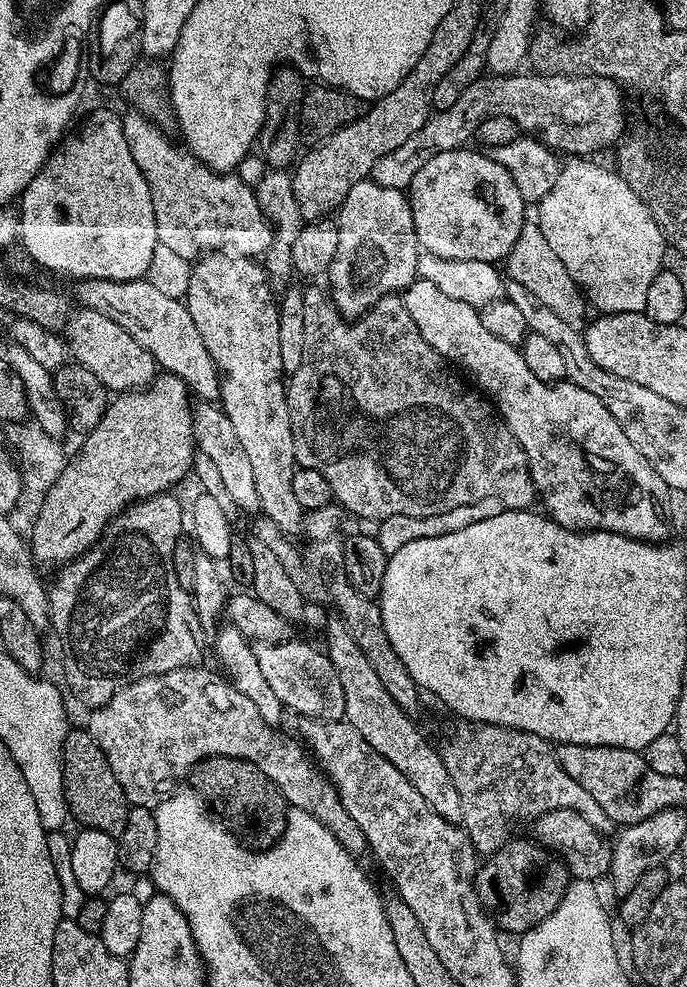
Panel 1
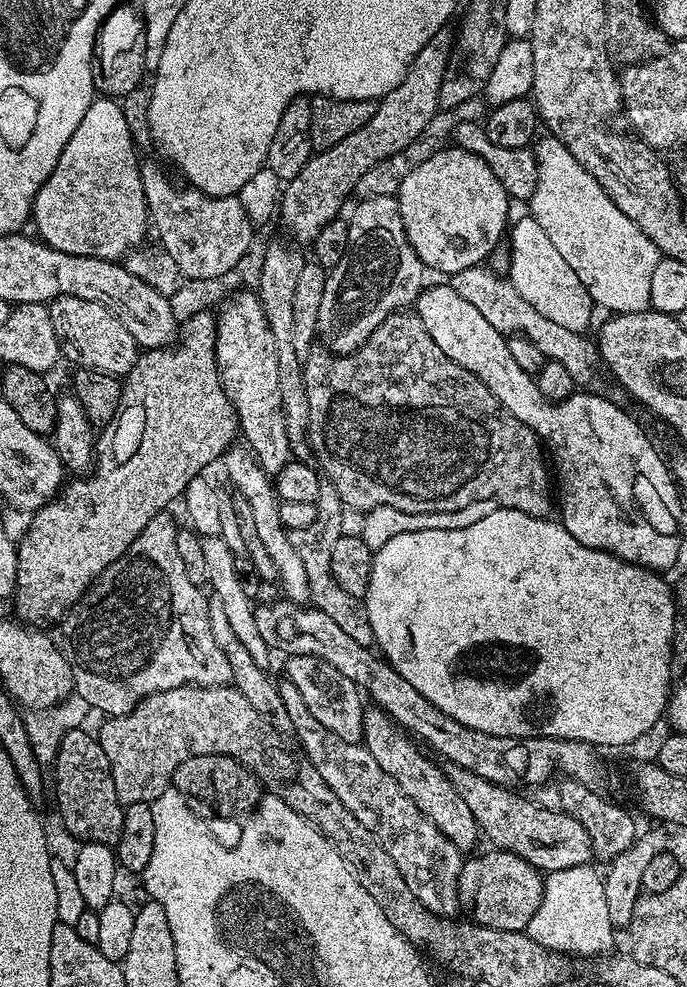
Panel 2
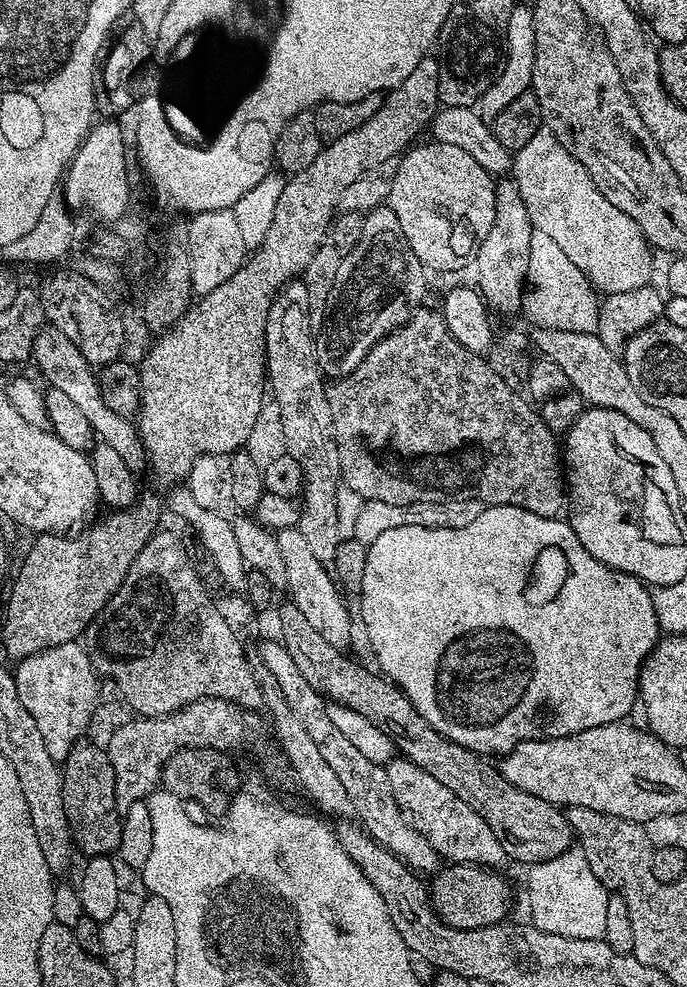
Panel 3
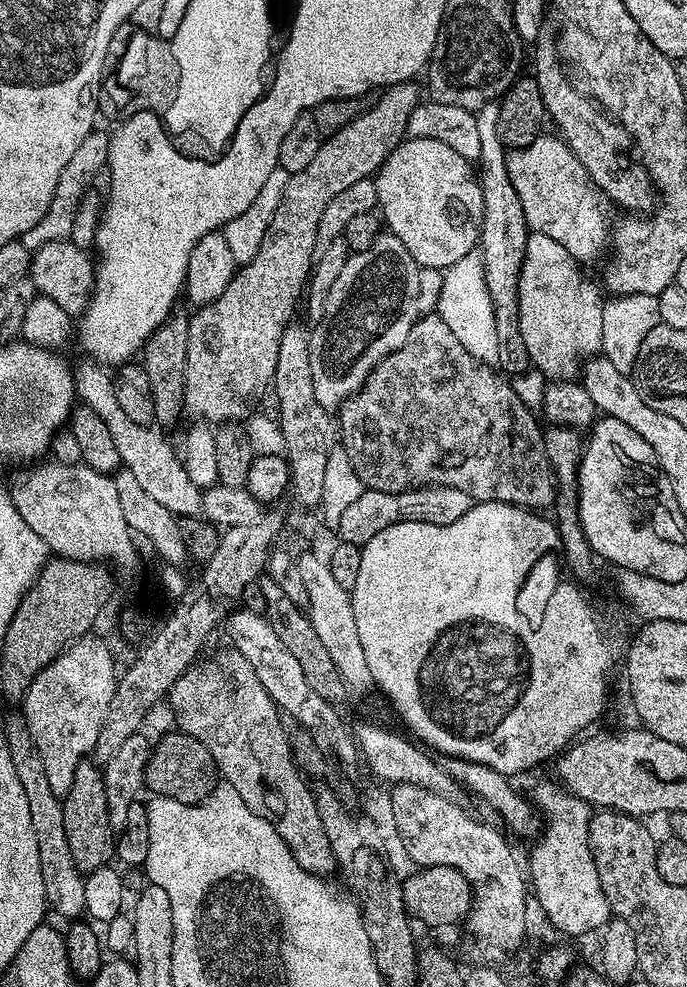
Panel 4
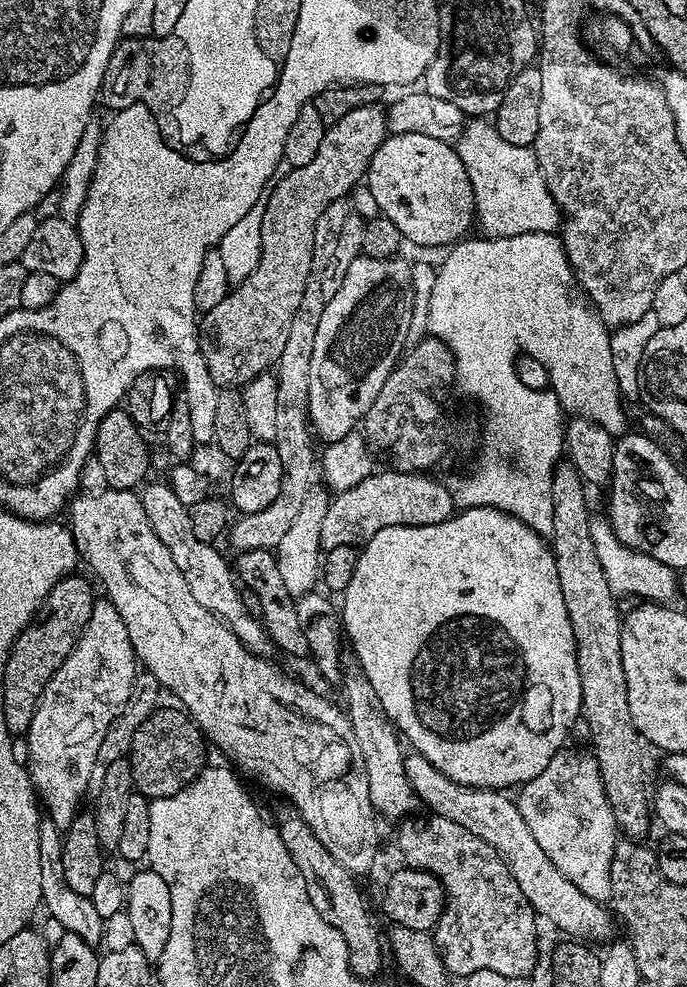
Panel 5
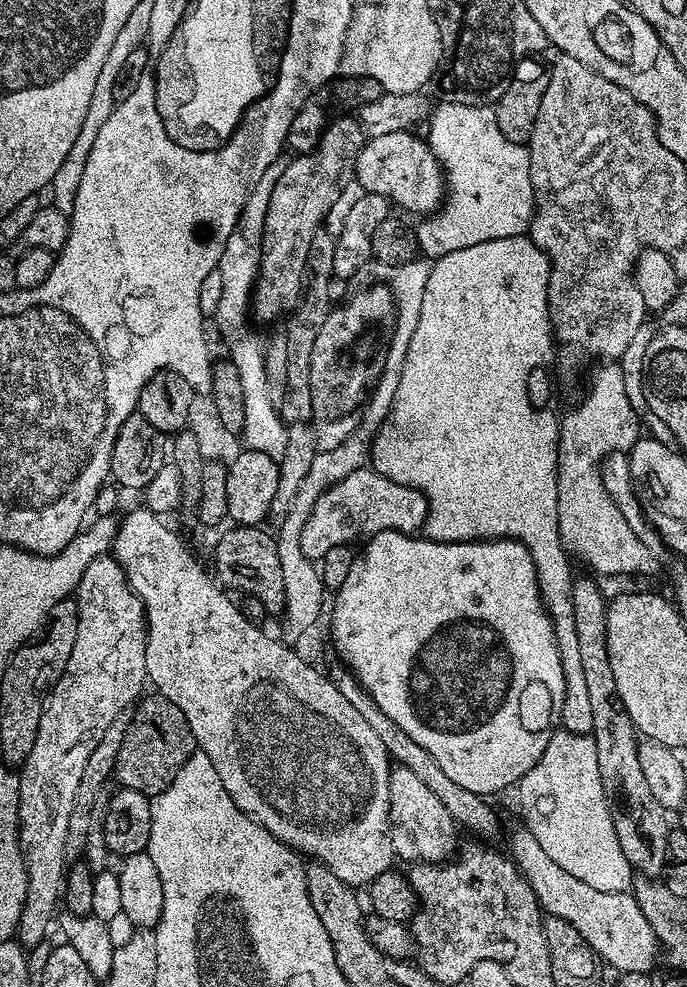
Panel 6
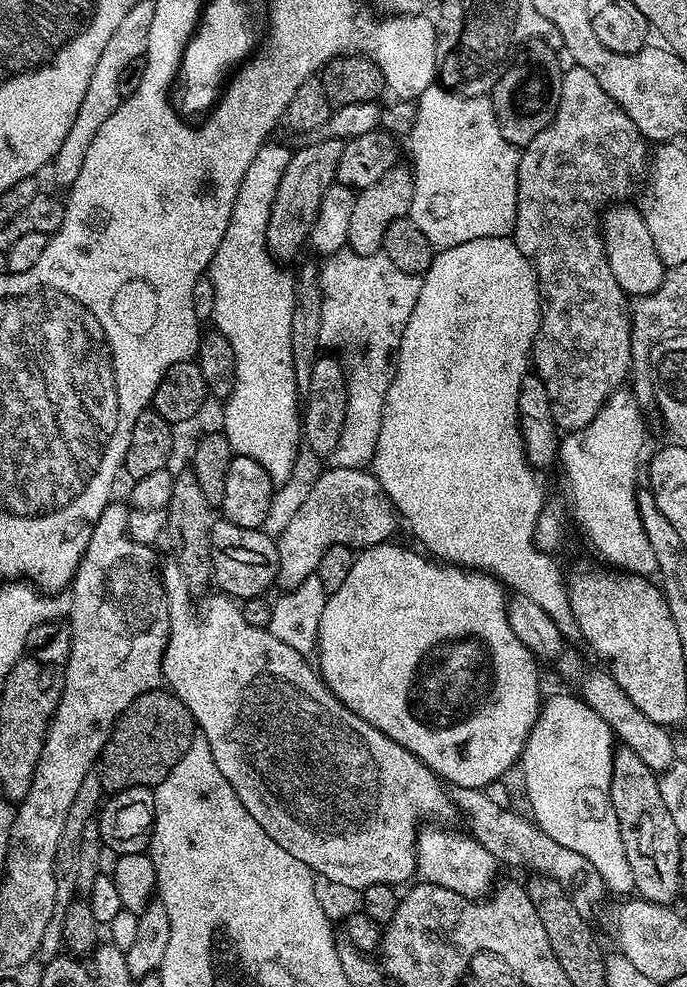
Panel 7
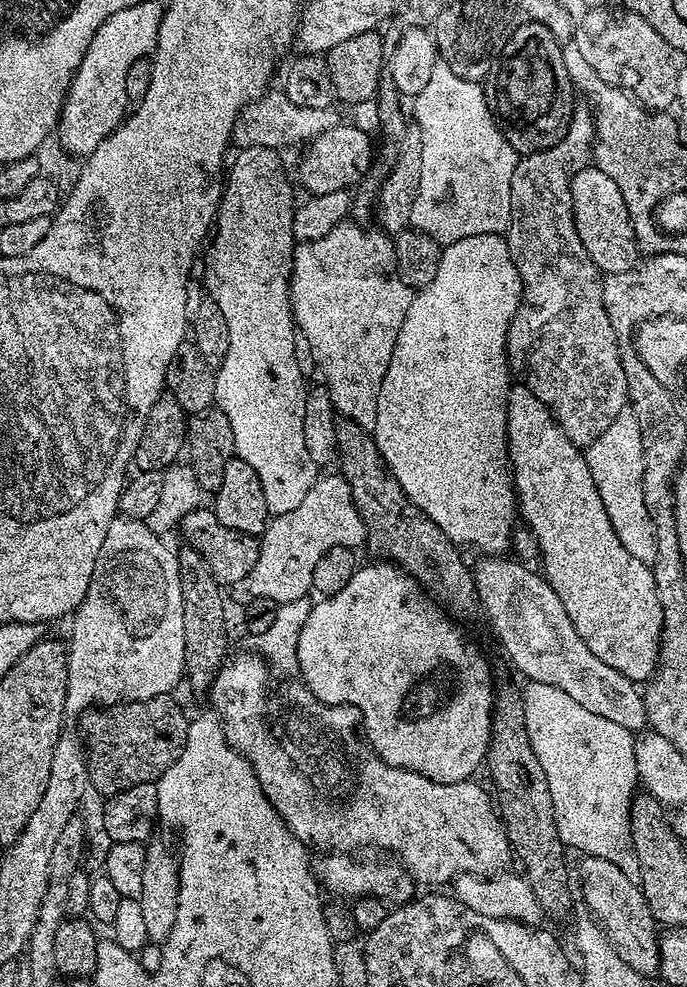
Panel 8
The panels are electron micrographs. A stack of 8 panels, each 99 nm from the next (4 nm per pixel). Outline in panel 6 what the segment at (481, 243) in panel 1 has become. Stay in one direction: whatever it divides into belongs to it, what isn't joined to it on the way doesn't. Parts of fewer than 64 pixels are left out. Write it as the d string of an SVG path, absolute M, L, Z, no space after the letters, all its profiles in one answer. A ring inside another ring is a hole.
M411 131L398 134L382 134L382 138L365 139L362 150L356 159L354 173L355 183L360 183L365 193L382 195L395 205L396 208L405 208L408 212L424 212L420 214L432 214L437 211L438 205L446 196L446 181L436 155L428 146L427 139L420 140Z

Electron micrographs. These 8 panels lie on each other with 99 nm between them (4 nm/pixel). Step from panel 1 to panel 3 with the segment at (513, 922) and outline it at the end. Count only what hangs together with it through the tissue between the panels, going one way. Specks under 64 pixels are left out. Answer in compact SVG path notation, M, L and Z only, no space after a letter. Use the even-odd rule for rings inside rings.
M449 863L430 880L432 908L444 924L462 930L478 930L499 924L512 908L512 888L493 869L478 864Z

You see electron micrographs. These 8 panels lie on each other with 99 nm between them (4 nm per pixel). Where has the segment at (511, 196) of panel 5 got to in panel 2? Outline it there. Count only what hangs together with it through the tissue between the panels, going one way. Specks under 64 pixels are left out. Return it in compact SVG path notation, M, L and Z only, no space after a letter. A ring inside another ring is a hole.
M544 134L535 141L538 186L530 201L531 219L546 230L558 254L578 274L593 304L606 306L611 314L647 312L650 308L650 278L662 253L642 230L602 190L600 183L566 150L557 136Z

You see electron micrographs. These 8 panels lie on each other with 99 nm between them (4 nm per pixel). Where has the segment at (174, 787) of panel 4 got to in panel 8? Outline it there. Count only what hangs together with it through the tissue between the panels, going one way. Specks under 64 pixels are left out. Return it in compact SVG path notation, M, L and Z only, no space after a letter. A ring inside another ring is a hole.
M166 695L155 696L149 700L130 700L122 704L104 706L99 710L89 710L79 717L79 731L86 741L88 782L93 793L101 792L101 797L107 798L122 790L130 790L130 786L151 784L159 780L160 775L178 758L178 754L182 754L190 729L183 710L172 699L171 695Z

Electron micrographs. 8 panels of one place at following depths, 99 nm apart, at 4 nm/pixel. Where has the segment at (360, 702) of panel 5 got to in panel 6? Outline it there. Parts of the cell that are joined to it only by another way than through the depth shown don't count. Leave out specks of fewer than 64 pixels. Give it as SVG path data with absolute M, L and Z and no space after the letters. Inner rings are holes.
M399 766L390 774L390 822L392 823L392 850L397 857L407 862L438 864L457 851L458 825L452 820L445 806L413 773Z

